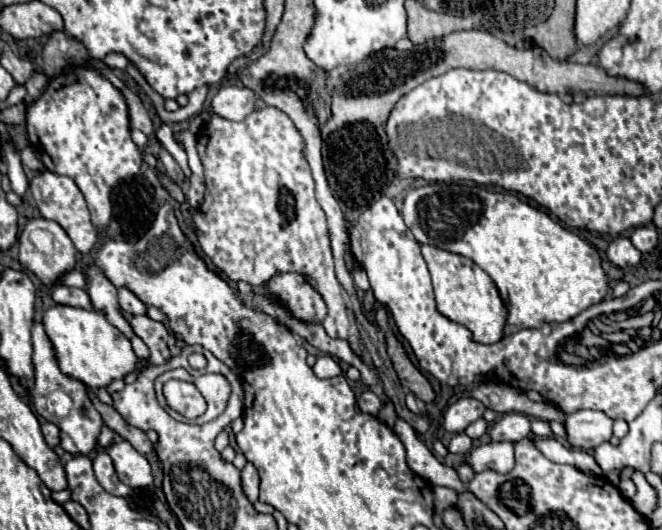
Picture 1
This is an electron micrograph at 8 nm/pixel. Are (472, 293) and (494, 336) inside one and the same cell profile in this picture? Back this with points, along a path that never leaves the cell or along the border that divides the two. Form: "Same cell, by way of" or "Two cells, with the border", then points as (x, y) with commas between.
Same cell, by way of (499, 324)

